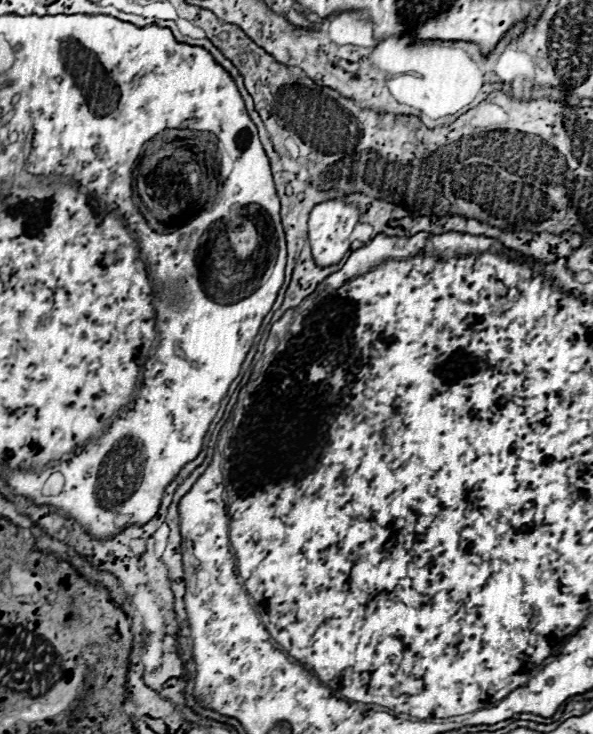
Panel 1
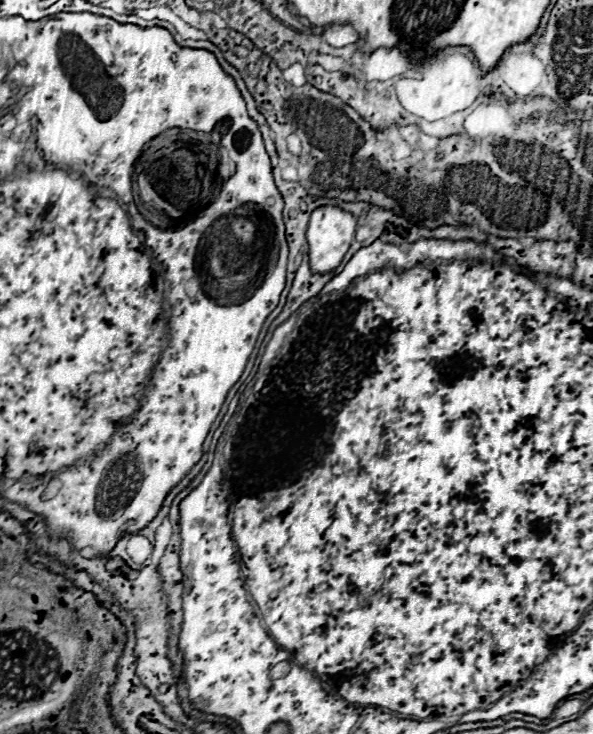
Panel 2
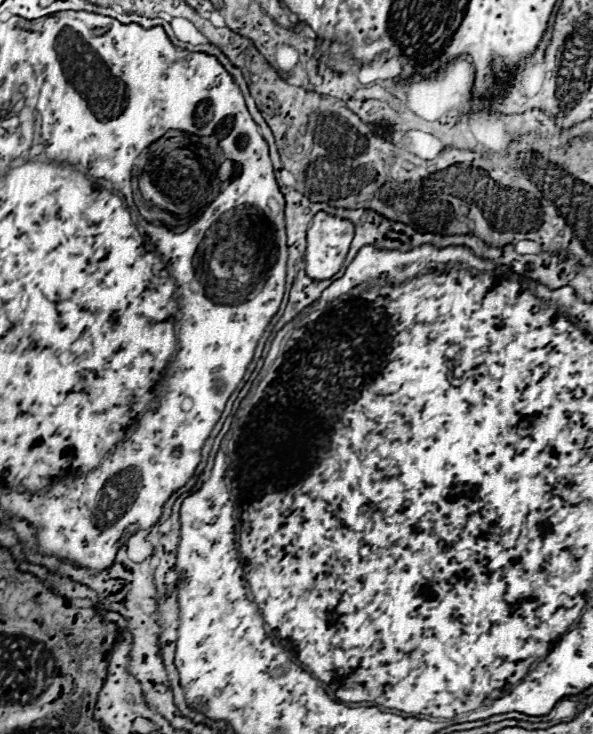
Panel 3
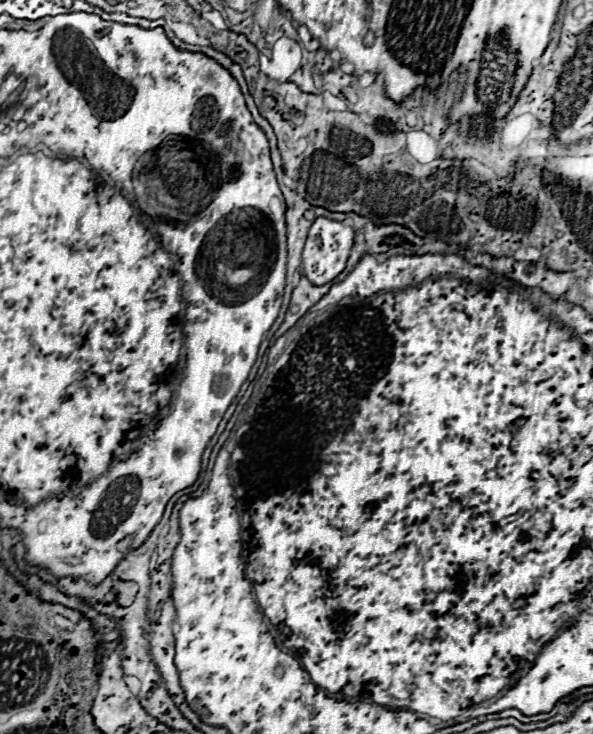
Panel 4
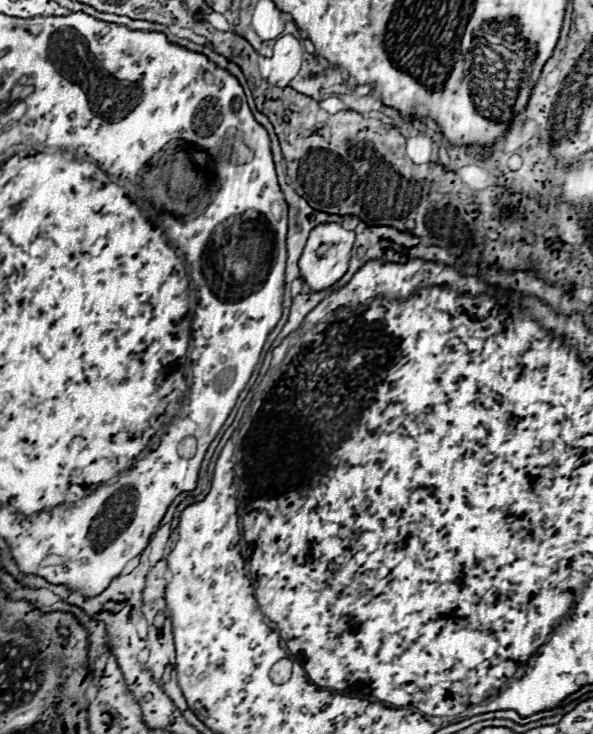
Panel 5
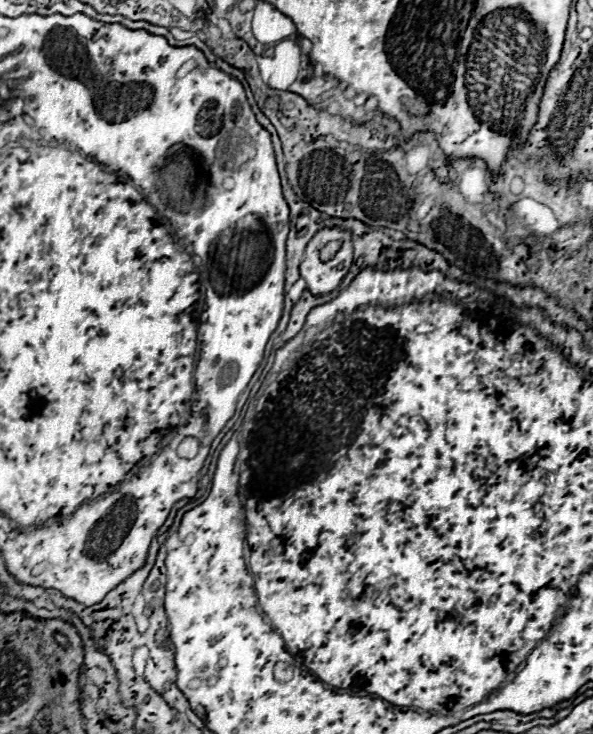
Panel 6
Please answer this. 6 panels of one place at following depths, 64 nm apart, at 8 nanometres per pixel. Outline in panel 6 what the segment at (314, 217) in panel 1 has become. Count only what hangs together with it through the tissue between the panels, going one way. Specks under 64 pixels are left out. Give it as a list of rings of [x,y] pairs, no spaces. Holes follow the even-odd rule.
[[[324,228],[306,246],[306,260],[300,264],[300,276],[306,280],[306,288],[314,296],[324,296],[340,286],[342,278],[350,270],[350,264],[352,264],[350,232],[344,232],[340,228]],[[332,240],[338,240],[342,244],[334,258],[322,260],[320,252]]]

